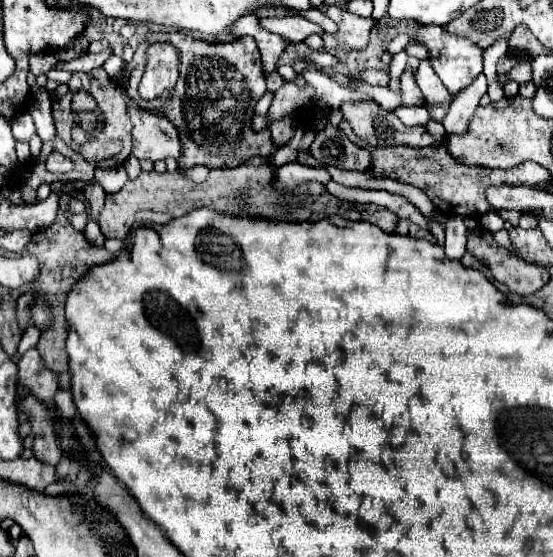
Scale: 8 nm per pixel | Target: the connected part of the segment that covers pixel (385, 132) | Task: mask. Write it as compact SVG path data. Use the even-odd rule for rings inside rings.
M374 101L342 103L340 111L344 113L344 119L350 121L354 133L372 147L384 147L394 143L410 147L436 145L436 139L426 131L426 127L406 127L398 117L394 117L390 111L384 111Z

